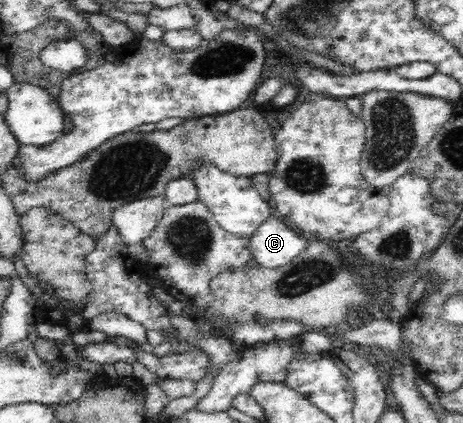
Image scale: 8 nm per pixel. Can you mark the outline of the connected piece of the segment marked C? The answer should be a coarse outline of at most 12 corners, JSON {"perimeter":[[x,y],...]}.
{"perimeter":[[271,216],[254,230],[257,265],[292,261],[308,239]]}

